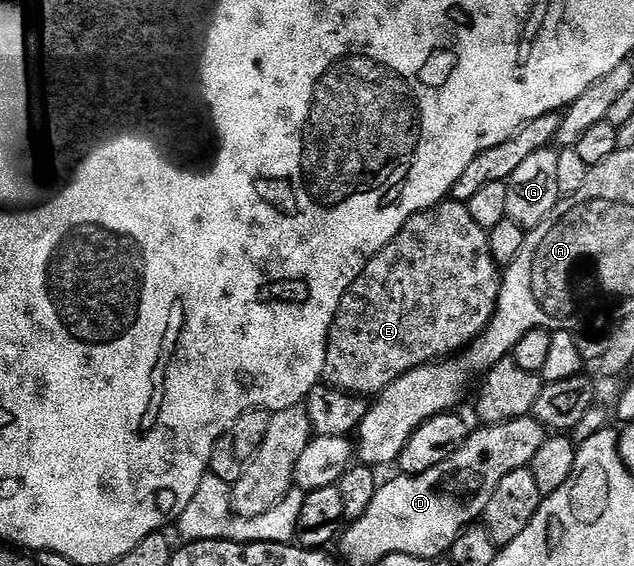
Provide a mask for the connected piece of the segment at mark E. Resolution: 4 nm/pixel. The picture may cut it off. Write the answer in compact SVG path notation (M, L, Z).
M443 200L431 210L420 212L412 216L400 228L400 232L392 241L369 264L364 268L362 275L344 292L340 300L340 308L334 317L334 323L328 336L328 352L326 353L325 381L334 386L337 390L343 390L346 394L356 394L359 396L377 396L382 393L388 384L392 384L400 376L412 372L421 366L428 366L432 362L445 360L457 355L466 349L471 342L475 342L486 330L486 326L494 319L494 312L498 308L498 293L502 283L500 281L500 267L494 261L490 251L490 235L476 220L472 220L472 212L468 212L465 202L455 202L453 200Z

